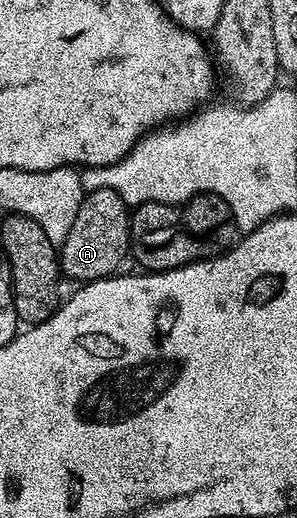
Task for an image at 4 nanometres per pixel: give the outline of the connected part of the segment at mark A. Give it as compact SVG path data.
M104 187L88 192L79 205L79 213L75 216L75 225L71 225L71 233L67 233L67 241L59 248L59 262L62 276L66 280L78 279L84 285L95 279L110 278L124 261L129 249L129 204L119 197L117 191Z

